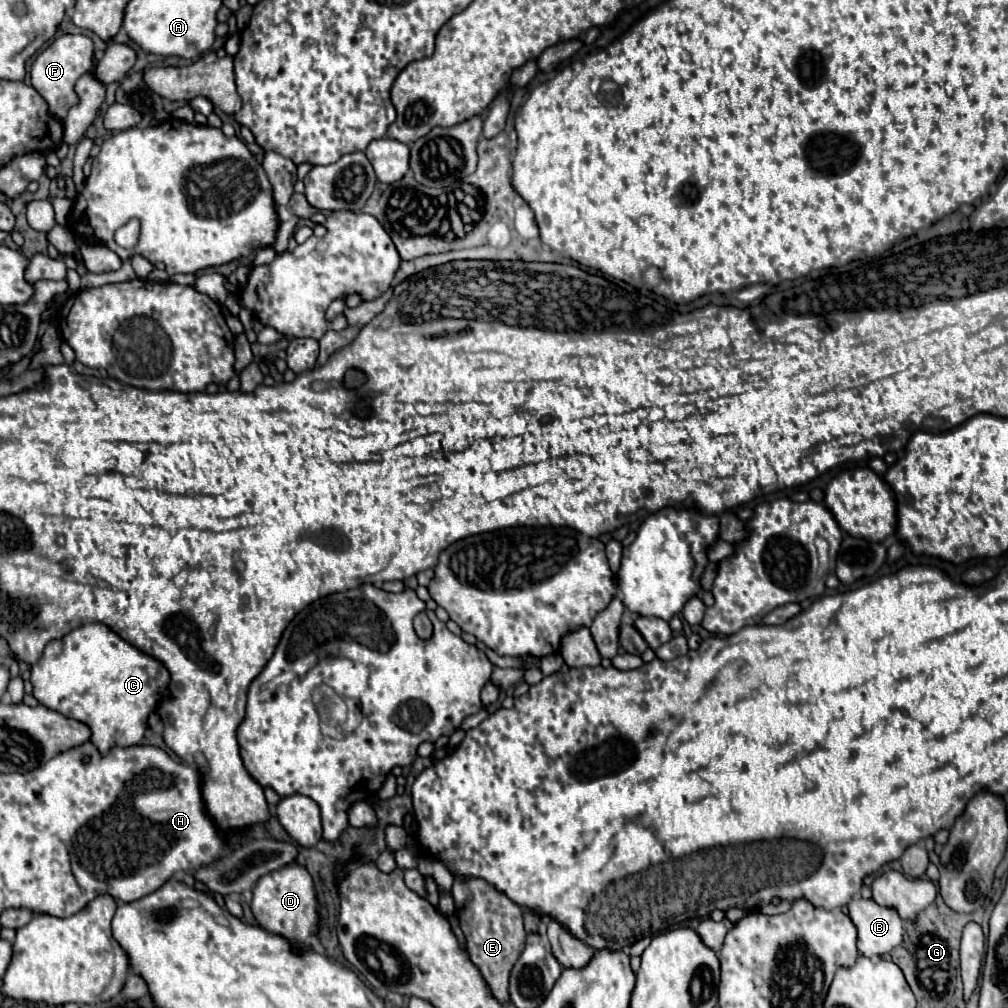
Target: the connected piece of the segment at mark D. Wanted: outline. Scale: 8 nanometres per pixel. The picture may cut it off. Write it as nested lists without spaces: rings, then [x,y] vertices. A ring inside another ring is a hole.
[[[287,865],[275,873],[267,873],[259,877],[259,881],[253,887],[251,897],[251,911],[257,923],[271,933],[279,933],[291,941],[295,949],[307,949],[301,945],[303,939],[311,937],[317,931],[317,903],[313,893],[313,881],[309,871],[303,865]]]

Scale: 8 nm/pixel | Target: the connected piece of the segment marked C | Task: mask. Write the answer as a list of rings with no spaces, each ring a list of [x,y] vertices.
[[[91,623],[47,645],[43,657],[31,667],[35,699],[51,711],[77,719],[91,727],[93,745],[99,753],[111,747],[137,745],[147,729],[147,715],[165,697],[167,669],[123,641],[107,625]]]

